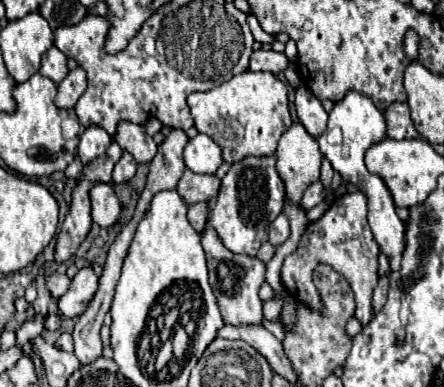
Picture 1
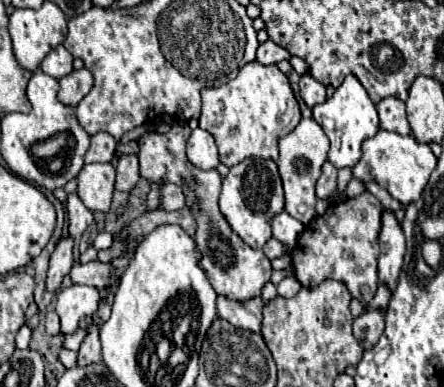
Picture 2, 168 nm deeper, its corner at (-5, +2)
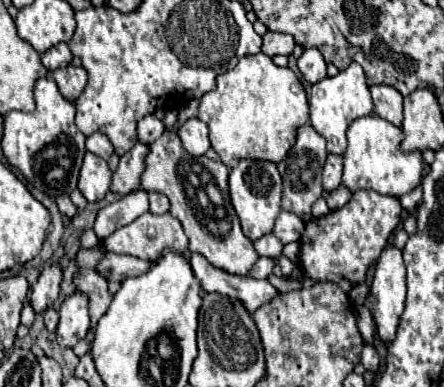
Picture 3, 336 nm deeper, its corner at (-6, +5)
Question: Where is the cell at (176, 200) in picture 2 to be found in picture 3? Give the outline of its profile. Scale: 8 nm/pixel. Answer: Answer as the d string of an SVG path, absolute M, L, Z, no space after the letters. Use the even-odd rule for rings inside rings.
M150 192L150 212L152 214L164 214L164 212L168 212L168 208L170 208L170 202L164 194Z

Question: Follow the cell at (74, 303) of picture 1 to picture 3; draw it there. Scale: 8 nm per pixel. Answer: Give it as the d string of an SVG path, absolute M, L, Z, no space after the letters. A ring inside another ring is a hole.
M74 292L60 306L60 322L56 330L56 340L60 346L74 348L74 344L86 336L88 328L90 328L88 298L82 292Z

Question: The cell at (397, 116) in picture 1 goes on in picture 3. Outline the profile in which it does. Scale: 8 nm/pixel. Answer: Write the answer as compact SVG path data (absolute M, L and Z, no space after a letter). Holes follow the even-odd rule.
M372 86L370 88L374 100L376 116L392 122L394 126L402 124L402 94L392 86Z

